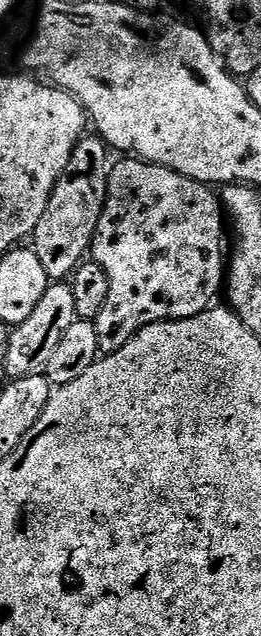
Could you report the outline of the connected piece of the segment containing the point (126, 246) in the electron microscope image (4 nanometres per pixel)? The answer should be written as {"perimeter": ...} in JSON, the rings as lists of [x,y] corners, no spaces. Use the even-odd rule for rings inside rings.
{"perimeter":[[[121,158],[121,161],[112,165],[108,177],[108,199],[102,210],[101,220],[98,222],[97,232],[94,234],[91,247],[92,259],[100,266],[109,278],[109,293],[106,304],[99,311],[95,323],[99,334],[99,346],[102,353],[117,352],[139,330],[164,320],[186,320],[198,316],[214,307],[217,295],[222,295],[223,285],[227,280],[227,248],[221,245],[221,220],[223,224],[223,205],[218,193],[210,185],[201,184],[197,180],[187,178],[170,168],[158,164],[148,164],[140,158]]]}

